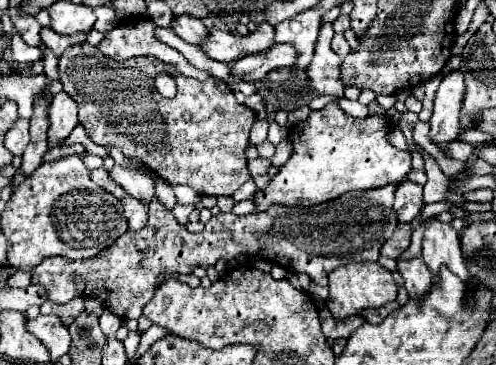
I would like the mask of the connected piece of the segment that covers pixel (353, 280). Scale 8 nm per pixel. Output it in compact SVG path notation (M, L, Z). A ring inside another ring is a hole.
M353 262L339 266L329 272L329 298L327 306L337 322L347 320L349 316L357 316L367 308L379 308L397 298L397 284L389 270L379 266L377 262Z

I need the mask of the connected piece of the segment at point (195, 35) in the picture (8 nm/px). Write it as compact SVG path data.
M187 14L175 18L173 22L173 32L183 38L185 42L189 44L195 44L195 46L201 46L205 42L205 36L209 36L209 30L205 28L205 24L197 18L191 18Z

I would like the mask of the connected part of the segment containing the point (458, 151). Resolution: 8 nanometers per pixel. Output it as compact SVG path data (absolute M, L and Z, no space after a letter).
M454 141L449 145L447 155L452 156L450 158L466 162L469 156L473 153L475 145L465 143L462 141Z

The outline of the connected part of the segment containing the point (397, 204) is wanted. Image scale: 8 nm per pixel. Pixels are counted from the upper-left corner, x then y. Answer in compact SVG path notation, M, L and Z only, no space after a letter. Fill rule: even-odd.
M403 180L397 184L393 210L397 212L399 222L411 222L423 208L423 186Z

